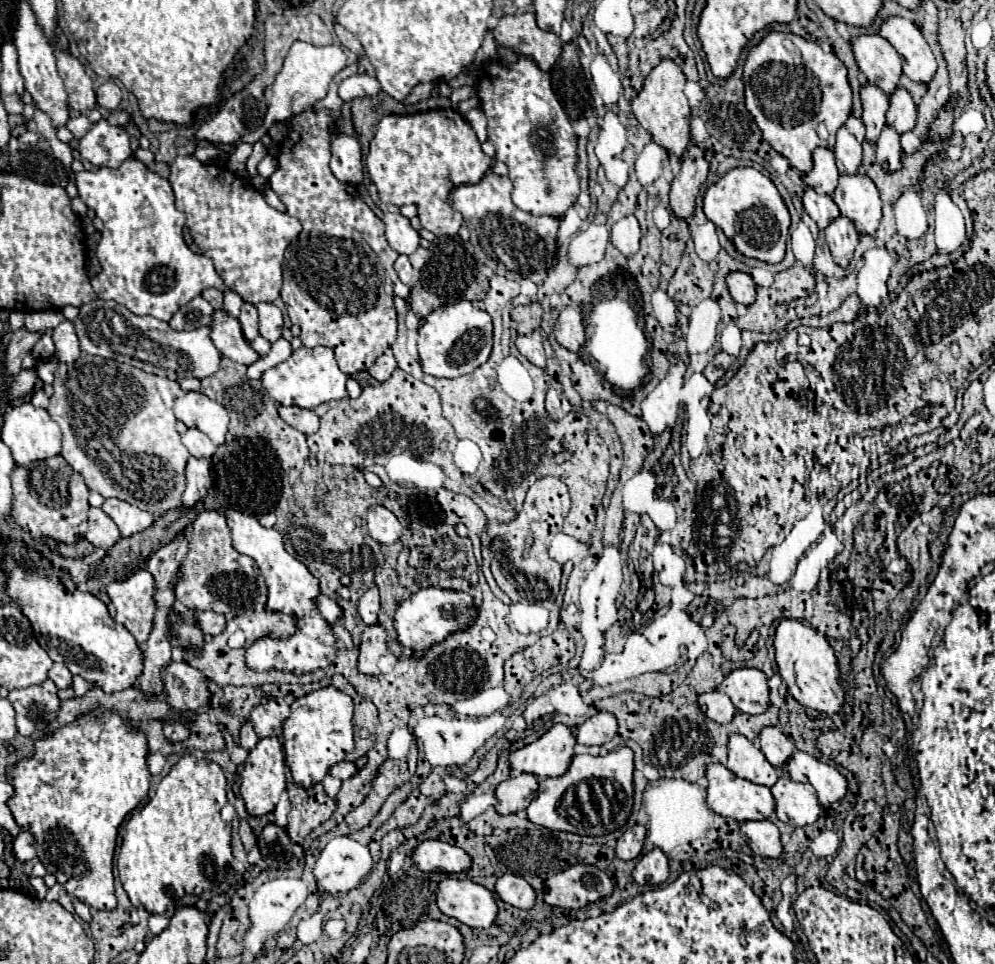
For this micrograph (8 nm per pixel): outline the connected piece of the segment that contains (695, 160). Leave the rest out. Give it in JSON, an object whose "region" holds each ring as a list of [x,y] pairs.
{"region":[[[689,146],[681,158],[681,170],[671,184],[671,210],[677,218],[689,220],[695,212],[695,198],[705,184],[709,164],[697,146]]]}

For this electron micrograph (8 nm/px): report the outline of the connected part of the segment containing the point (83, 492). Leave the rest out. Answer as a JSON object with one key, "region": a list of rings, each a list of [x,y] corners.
{"region":[[[63,456],[33,462],[29,466],[17,466],[11,472],[13,482],[13,518],[17,524],[31,532],[31,536],[49,536],[57,542],[73,544],[87,532],[89,490],[79,472],[69,468]]]}

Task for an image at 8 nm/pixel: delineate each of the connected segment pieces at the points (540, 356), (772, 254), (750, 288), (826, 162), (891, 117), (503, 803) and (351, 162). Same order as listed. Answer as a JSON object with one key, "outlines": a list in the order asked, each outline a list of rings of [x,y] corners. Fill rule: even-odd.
{"outlines":[[[[535,330],[531,334],[523,334],[517,336],[515,340],[517,350],[535,366],[545,368],[545,352],[543,352],[543,342],[541,342],[541,332]]],[[[733,168],[705,190],[705,216],[719,226],[735,248],[769,264],[777,264],[785,256],[785,242],[789,234],[789,212],[779,196],[775,184],[755,168]]],[[[729,272],[727,286],[731,292],[731,298],[739,304],[751,304],[755,300],[755,282],[745,272]]],[[[815,148],[813,150],[813,168],[803,176],[803,182],[811,186],[815,192],[833,194],[837,188],[839,170],[835,166],[835,154],[829,148]]],[[[897,86],[895,92],[889,96],[889,110],[887,110],[887,124],[893,126],[899,134],[913,130],[917,120],[917,112],[915,112],[915,102],[911,98],[911,94]]],[[[517,774],[501,782],[495,790],[495,810],[499,814],[515,814],[525,810],[537,796],[537,778],[533,774]]],[[[339,134],[331,144],[331,170],[337,180],[345,184],[359,184],[363,180],[361,146],[355,138]]]]}

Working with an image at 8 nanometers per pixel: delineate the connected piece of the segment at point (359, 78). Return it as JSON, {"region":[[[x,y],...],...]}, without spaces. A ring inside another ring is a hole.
{"region":[[[355,74],[339,84],[339,96],[343,102],[351,102],[353,98],[363,96],[375,96],[379,90],[381,90],[379,82],[367,74]]]}

